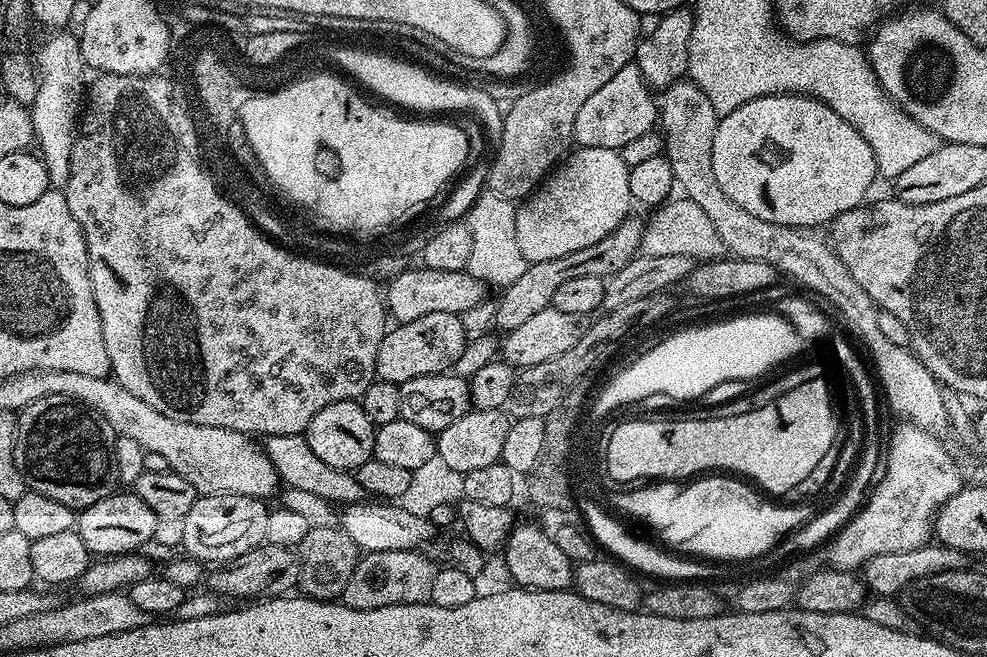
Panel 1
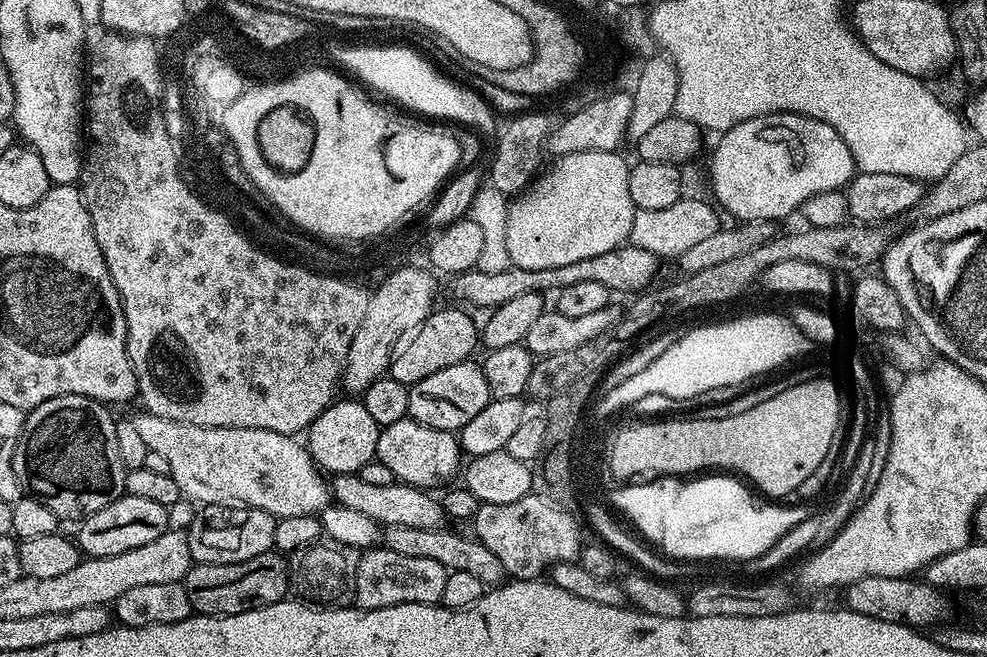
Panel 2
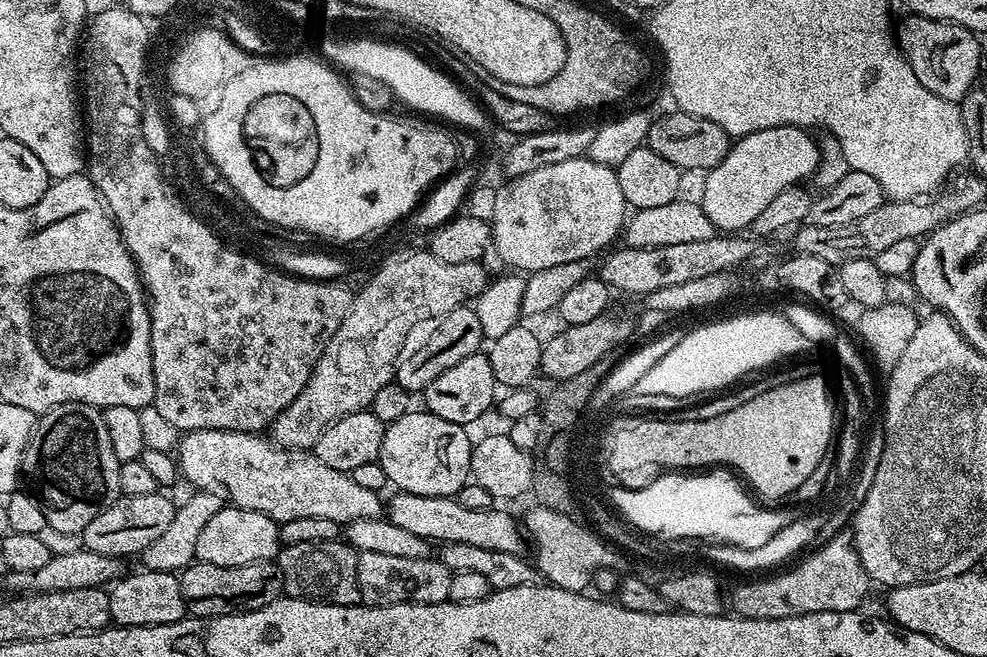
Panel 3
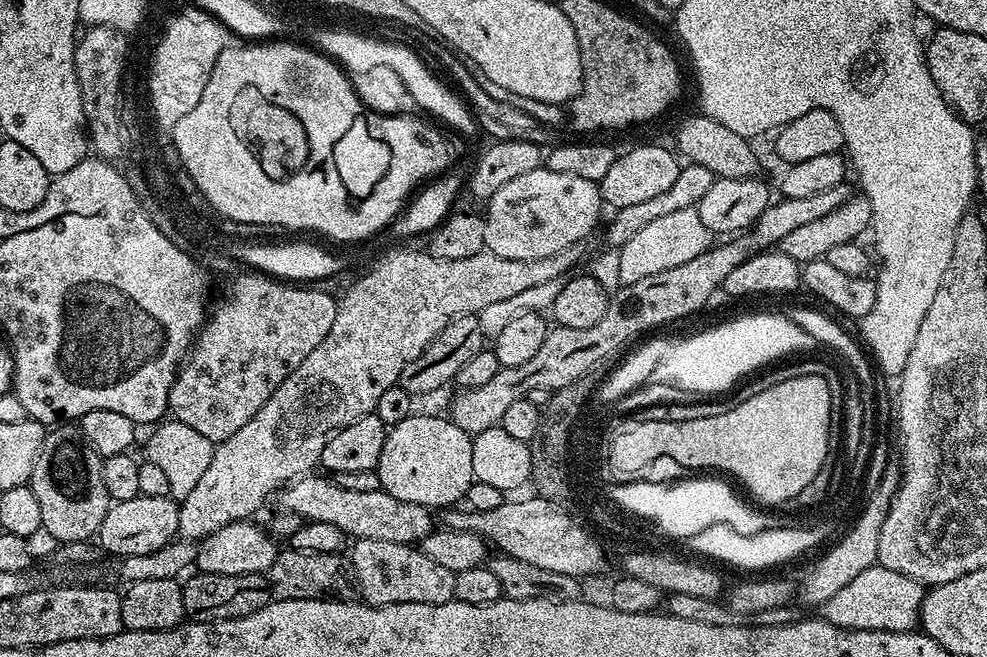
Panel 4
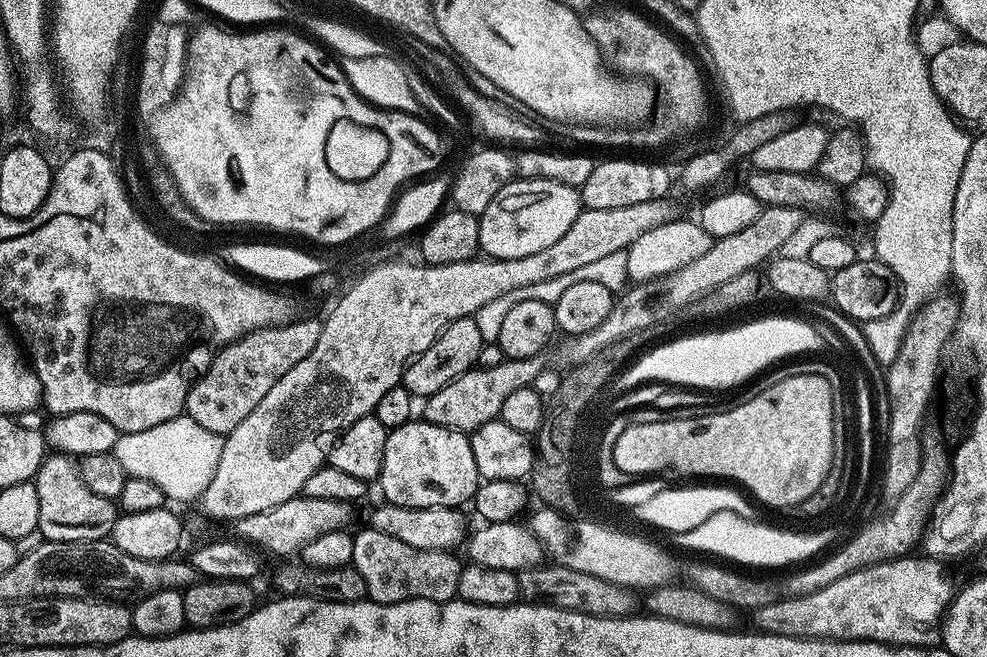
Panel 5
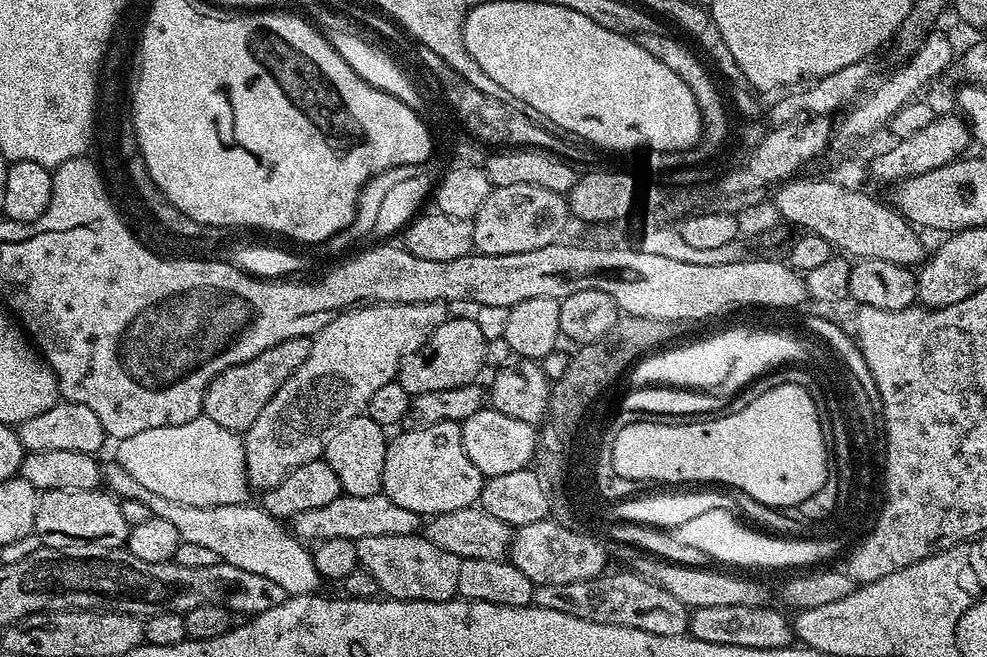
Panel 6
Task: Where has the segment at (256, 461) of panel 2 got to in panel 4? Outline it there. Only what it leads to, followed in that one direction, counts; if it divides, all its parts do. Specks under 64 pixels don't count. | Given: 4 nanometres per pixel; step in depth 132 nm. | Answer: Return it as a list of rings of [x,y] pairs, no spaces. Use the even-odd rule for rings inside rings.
[[[316,475],[300,476],[291,484],[279,489],[280,508],[285,513],[292,513],[304,522],[309,520],[330,522],[330,526],[338,526],[338,530],[356,540],[374,538],[382,542],[416,546],[434,531],[433,513],[421,504],[402,502],[383,490],[379,492],[342,490],[342,486],[338,486],[335,479],[327,475],[324,475],[325,477]]]

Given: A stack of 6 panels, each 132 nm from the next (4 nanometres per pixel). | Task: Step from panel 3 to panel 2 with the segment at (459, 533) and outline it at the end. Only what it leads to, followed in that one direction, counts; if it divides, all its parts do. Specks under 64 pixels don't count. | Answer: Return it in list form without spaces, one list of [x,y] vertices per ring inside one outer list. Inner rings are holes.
[[[336,474],[330,480],[330,496],[335,503],[374,518],[374,522],[378,522],[385,529],[415,526],[418,530],[434,530],[441,527],[446,520],[444,507],[439,499],[431,491],[416,488],[412,484],[397,482],[390,486],[374,486],[370,482],[362,482],[359,474]]]

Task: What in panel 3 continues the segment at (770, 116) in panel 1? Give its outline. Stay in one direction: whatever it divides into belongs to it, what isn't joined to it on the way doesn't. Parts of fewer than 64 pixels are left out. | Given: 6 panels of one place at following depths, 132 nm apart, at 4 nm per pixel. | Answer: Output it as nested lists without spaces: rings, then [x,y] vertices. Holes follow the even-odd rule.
[[[778,126],[777,128],[767,128],[758,130],[749,136],[741,136],[729,147],[728,154],[718,166],[707,169],[704,180],[704,193],[698,197],[698,203],[704,209],[706,218],[721,233],[736,234],[741,230],[747,229],[782,194],[787,188],[799,185],[804,179],[815,170],[819,164],[822,164],[820,145],[814,139],[811,131],[795,128],[794,126]]]

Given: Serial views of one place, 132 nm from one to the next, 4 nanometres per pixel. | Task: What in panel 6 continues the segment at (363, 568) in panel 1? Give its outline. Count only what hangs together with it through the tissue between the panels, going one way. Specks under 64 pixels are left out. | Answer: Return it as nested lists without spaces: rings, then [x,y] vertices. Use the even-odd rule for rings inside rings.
[[[422,534],[391,537],[379,535],[364,537],[356,541],[359,567],[370,570],[378,578],[378,586],[385,597],[394,600],[425,600],[426,602],[446,602],[457,599],[458,570],[460,557],[434,546]]]

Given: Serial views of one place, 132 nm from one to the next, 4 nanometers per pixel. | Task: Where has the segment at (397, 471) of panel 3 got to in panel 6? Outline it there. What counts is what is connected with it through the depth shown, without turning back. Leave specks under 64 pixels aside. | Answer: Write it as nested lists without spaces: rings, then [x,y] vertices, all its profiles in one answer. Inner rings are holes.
[[[442,422],[401,433],[401,436],[391,437],[384,463],[382,492],[394,503],[431,518],[450,510],[473,507],[479,501],[486,478],[478,466],[470,462],[462,446],[460,424]]]

